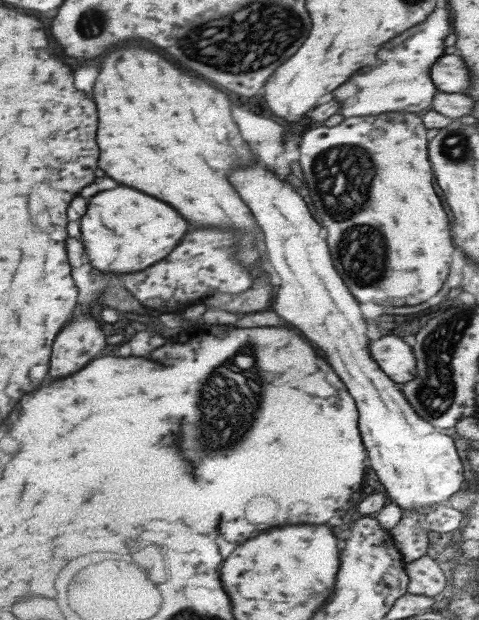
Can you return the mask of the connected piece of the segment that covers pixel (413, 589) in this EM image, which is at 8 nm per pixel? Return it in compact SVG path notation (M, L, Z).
M425 555L409 565L405 565L405 573L409 577L407 593L411 595L425 595L425 597L435 597L445 589L445 575L437 567L437 561L431 555Z

